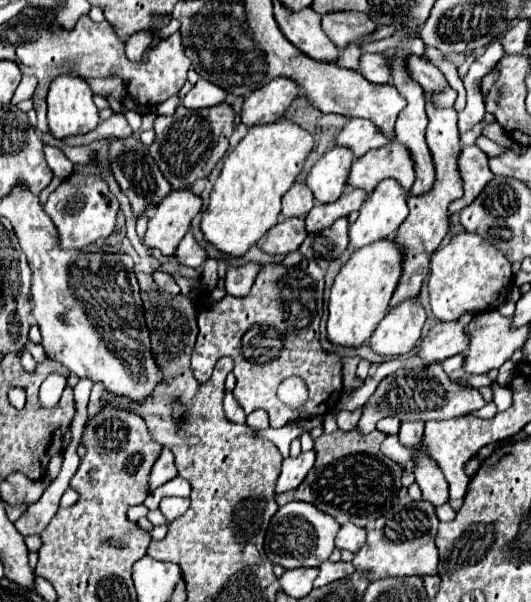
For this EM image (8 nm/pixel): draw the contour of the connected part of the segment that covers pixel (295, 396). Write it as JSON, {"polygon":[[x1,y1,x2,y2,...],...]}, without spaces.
{"polygon":[[297,376,285,379,278,387,277,393,280,393,279,398,281,400,289,401,289,406,292,408,298,408,308,398,307,386]]}

